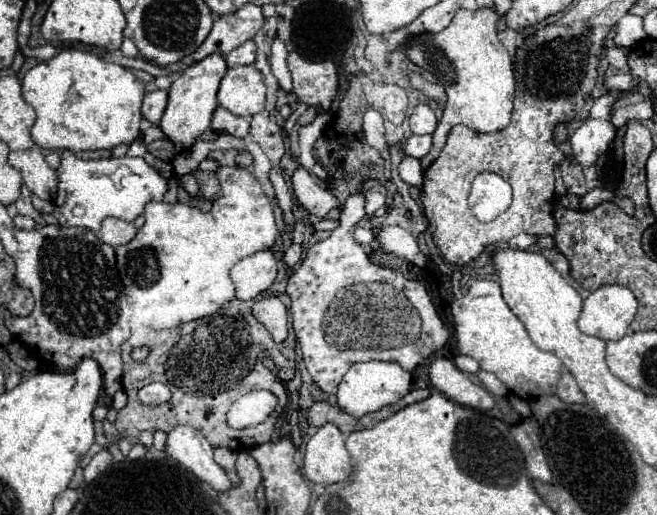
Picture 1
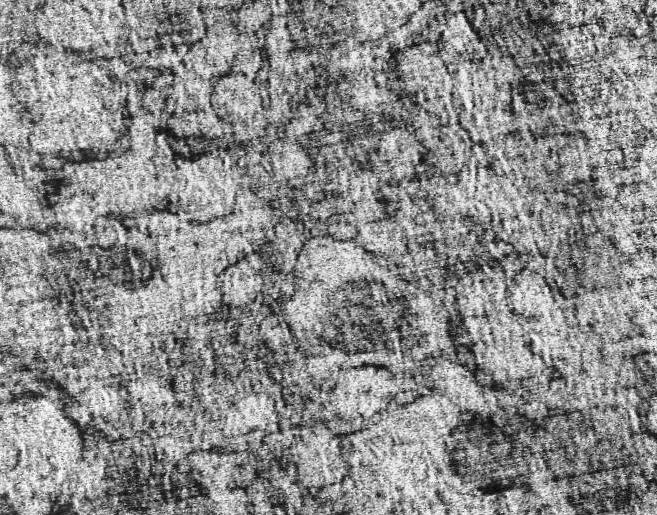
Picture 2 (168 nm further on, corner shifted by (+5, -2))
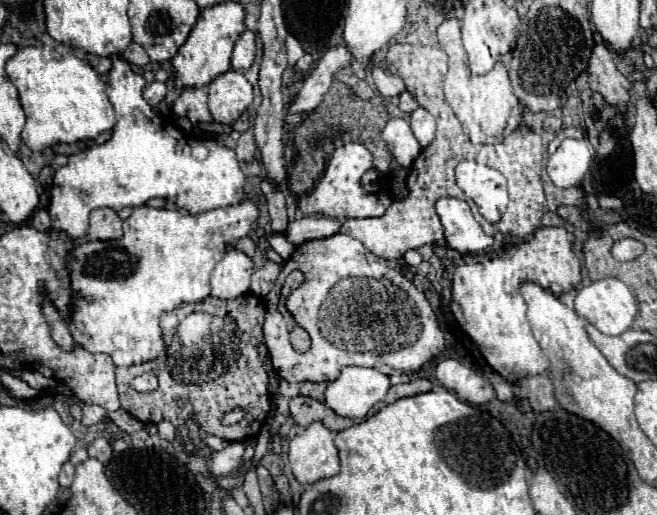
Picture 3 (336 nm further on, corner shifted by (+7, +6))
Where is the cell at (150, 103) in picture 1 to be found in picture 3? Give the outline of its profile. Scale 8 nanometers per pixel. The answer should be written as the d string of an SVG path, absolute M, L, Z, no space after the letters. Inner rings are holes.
M153 81L153 83L149 83L149 85L147 85L147 89L145 89L143 97L145 97L145 101L147 101L149 105L157 105L157 103L161 103L161 101L163 101L165 93L167 93L165 83Z

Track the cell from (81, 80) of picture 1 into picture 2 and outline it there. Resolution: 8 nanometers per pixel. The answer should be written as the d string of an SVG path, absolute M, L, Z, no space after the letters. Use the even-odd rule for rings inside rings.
M59 49L59 51L51 51L49 55L41 55L41 57L31 57L27 61L23 61L19 65L19 69L13 73L13 79L11 79L11 91L15 95L15 99L19 101L19 105L31 115L33 119L33 131L31 131L31 137L29 137L29 145L31 145L31 151L33 153L39 153L39 155L47 155L47 153L61 153L61 151L75 151L75 149L83 149L83 151L101 151L101 149L107 149L113 141L117 141L129 127L131 123L131 114L128 108L126 81L119 80L112 72L110 72L105 66L105 62L108 59L96 57L90 52L81 53L81 51L65 51L65 49Z

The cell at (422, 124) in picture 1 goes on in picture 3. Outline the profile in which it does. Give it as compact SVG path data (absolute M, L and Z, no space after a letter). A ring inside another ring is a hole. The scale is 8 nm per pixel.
M417 109L411 113L411 129L419 141L421 147L427 147L435 139L435 119L429 111Z

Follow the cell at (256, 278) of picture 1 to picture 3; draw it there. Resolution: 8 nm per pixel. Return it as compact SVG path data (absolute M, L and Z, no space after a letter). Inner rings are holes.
M231 249L211 273L211 295L217 299L235 299L247 293L251 273L253 261L245 253Z

